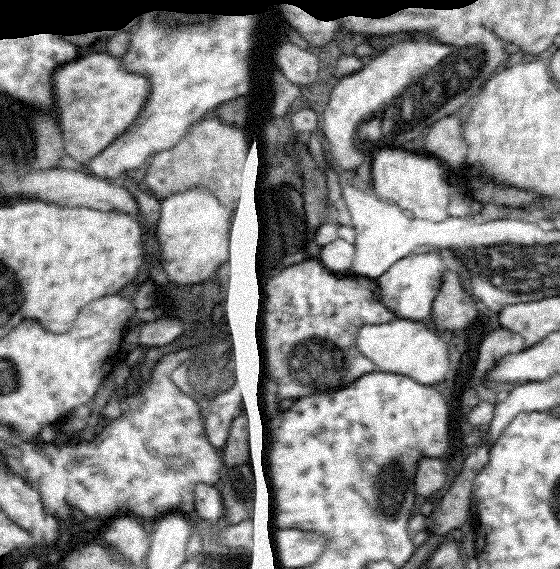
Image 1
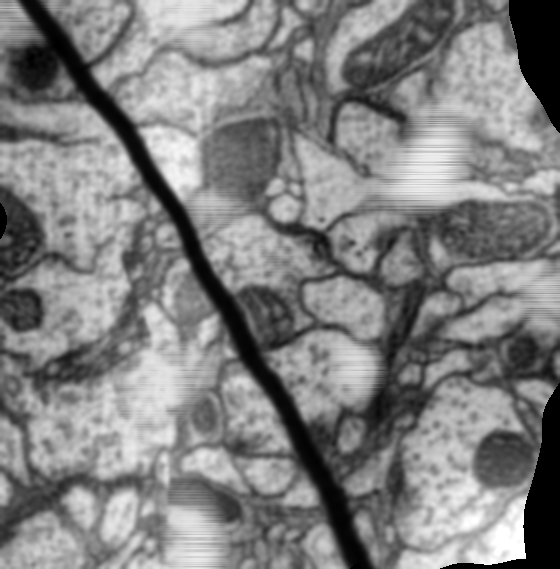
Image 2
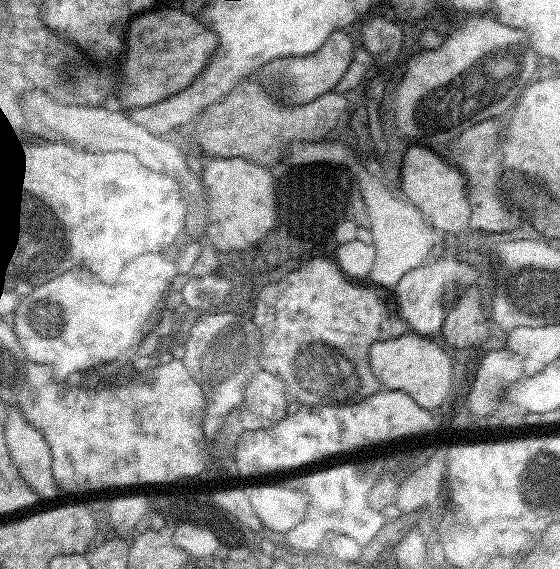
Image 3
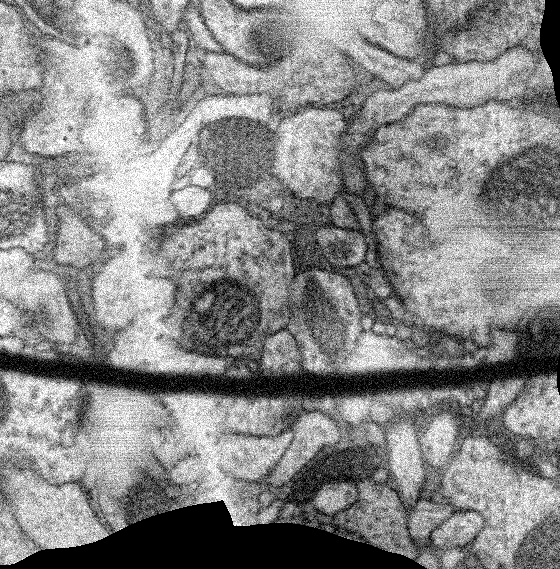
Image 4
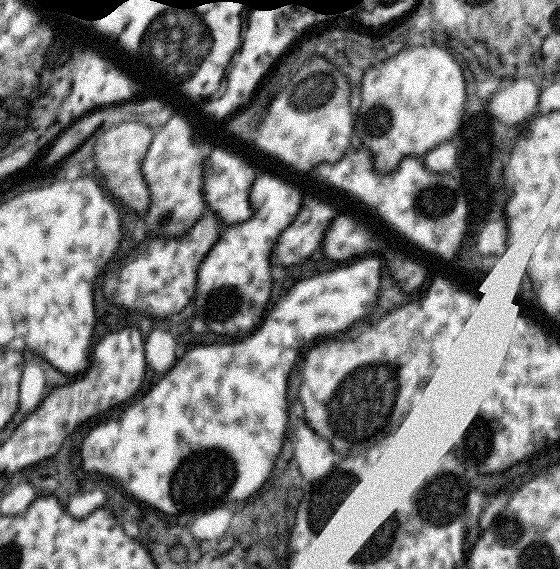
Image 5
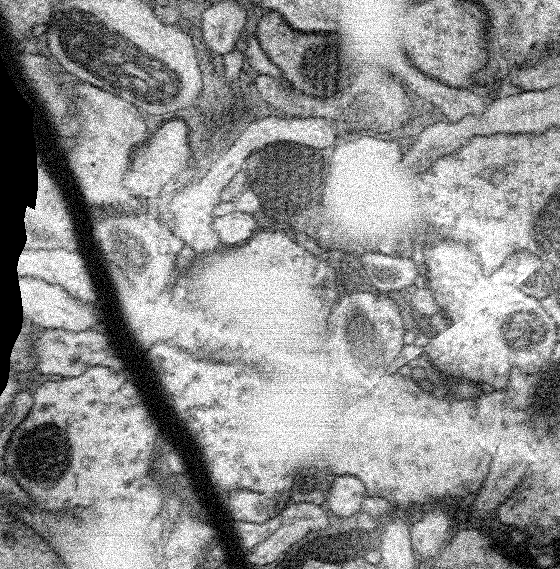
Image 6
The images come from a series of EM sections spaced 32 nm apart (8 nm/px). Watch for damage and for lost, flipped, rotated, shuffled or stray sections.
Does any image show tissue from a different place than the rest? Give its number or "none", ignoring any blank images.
5

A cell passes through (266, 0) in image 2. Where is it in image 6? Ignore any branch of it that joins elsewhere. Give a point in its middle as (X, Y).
(319, 65)

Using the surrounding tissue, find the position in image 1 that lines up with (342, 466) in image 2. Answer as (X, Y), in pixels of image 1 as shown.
(424, 504)

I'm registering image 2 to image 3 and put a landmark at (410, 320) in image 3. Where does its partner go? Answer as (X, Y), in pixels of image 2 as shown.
(343, 260)

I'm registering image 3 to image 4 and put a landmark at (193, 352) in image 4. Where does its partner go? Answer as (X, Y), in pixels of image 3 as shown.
(353, 406)

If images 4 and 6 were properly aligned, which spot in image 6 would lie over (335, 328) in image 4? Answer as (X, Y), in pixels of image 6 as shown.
(375, 343)

